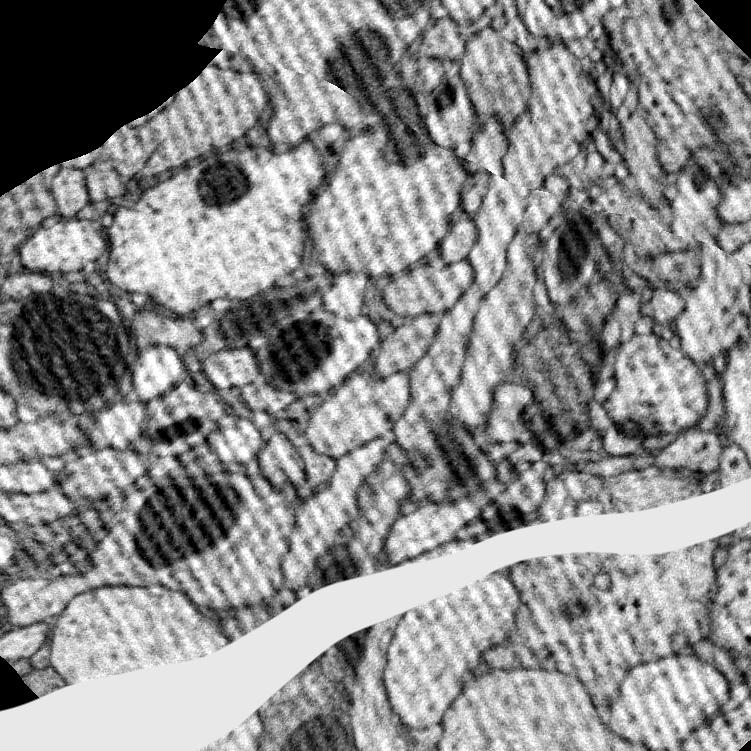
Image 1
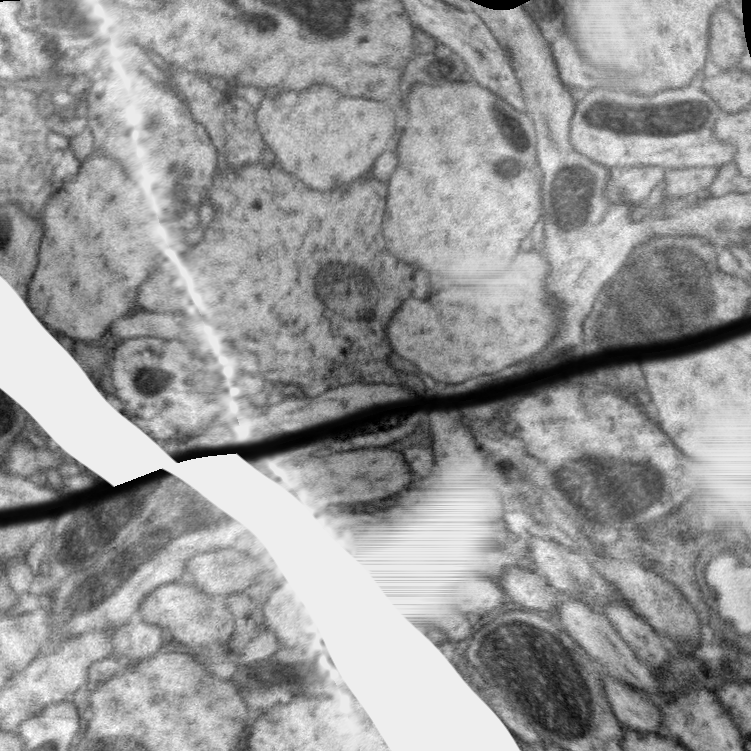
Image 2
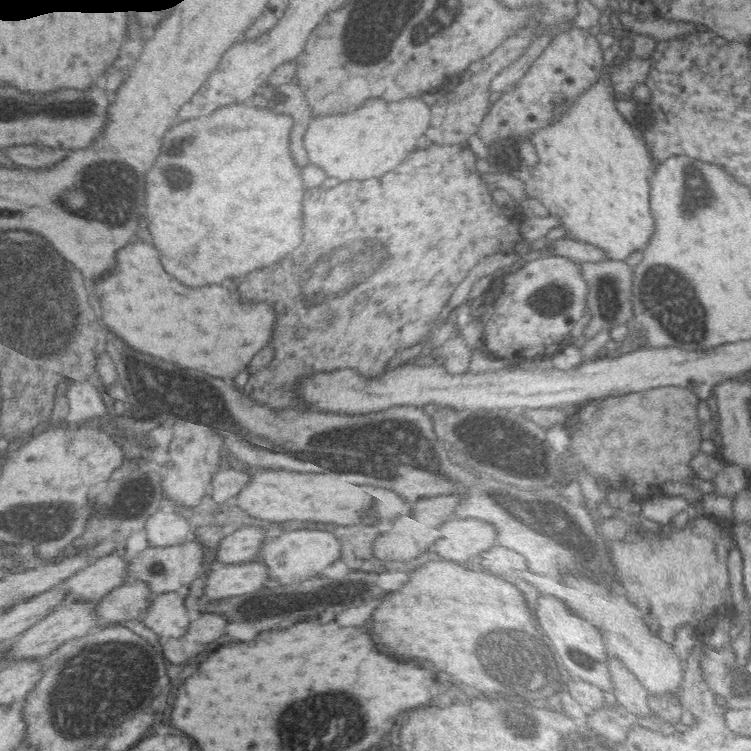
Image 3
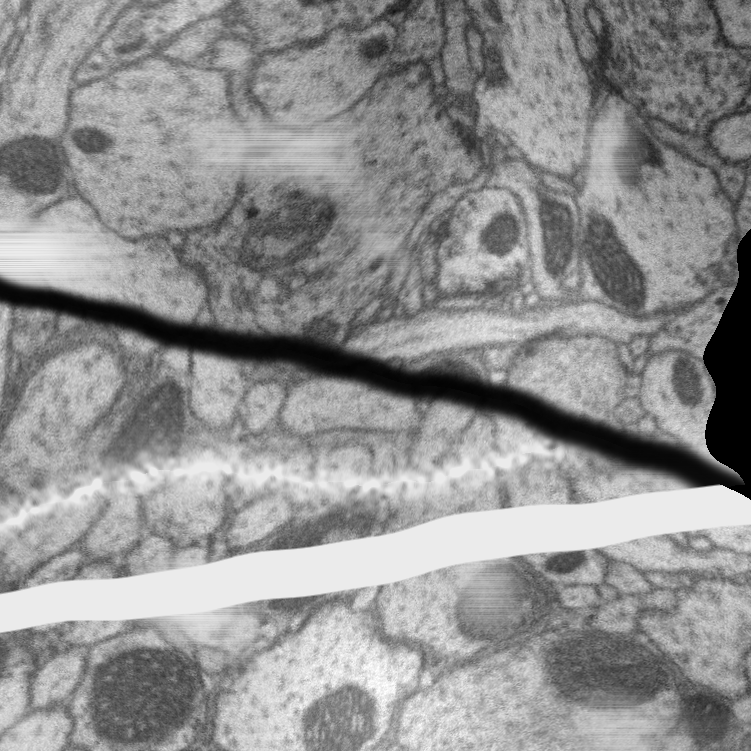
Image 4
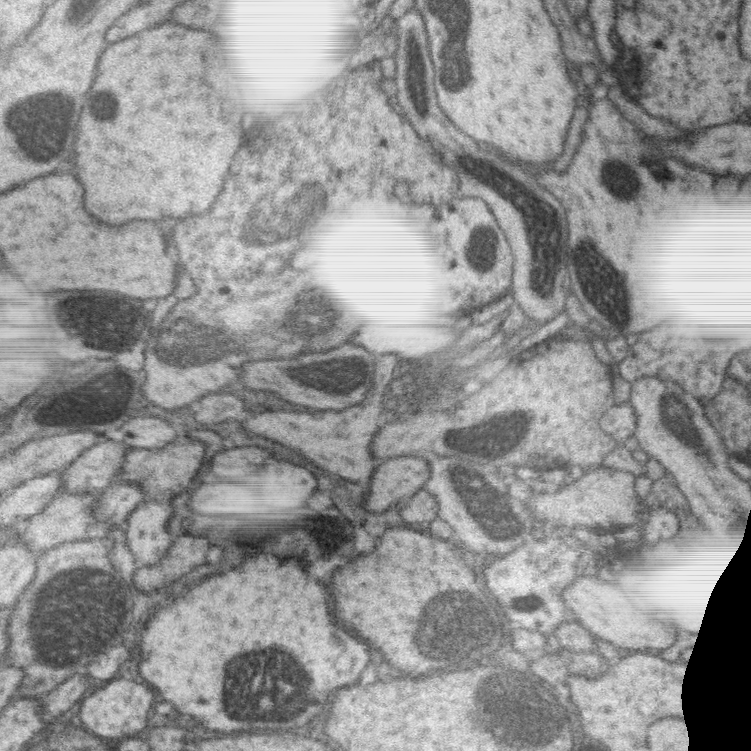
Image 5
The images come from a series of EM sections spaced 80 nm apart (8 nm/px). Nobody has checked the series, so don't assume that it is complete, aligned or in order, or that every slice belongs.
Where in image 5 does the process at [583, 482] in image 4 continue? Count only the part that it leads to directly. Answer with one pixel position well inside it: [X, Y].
[599, 605]

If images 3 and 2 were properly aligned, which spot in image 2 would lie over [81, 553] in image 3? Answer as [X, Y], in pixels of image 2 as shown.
[567, 528]

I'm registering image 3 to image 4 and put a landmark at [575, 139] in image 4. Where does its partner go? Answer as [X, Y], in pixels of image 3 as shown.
[629, 207]

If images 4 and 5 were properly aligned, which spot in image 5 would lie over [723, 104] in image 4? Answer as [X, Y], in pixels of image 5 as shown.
[736, 113]

